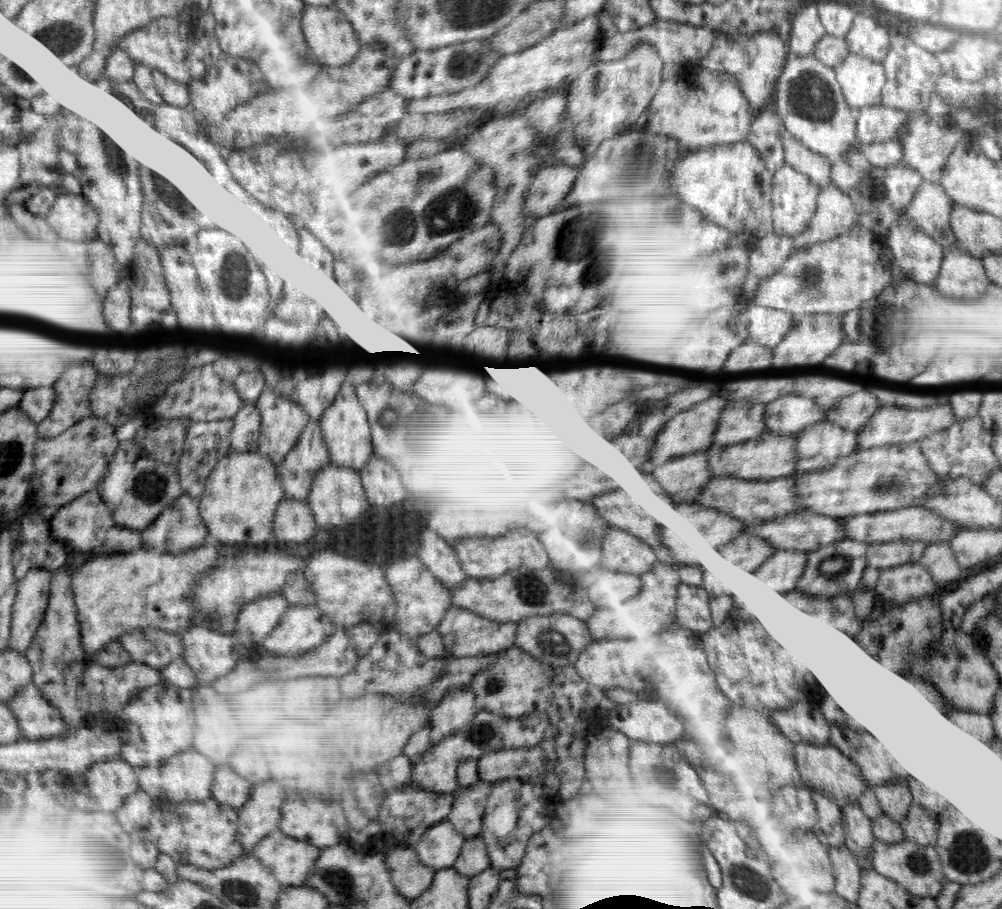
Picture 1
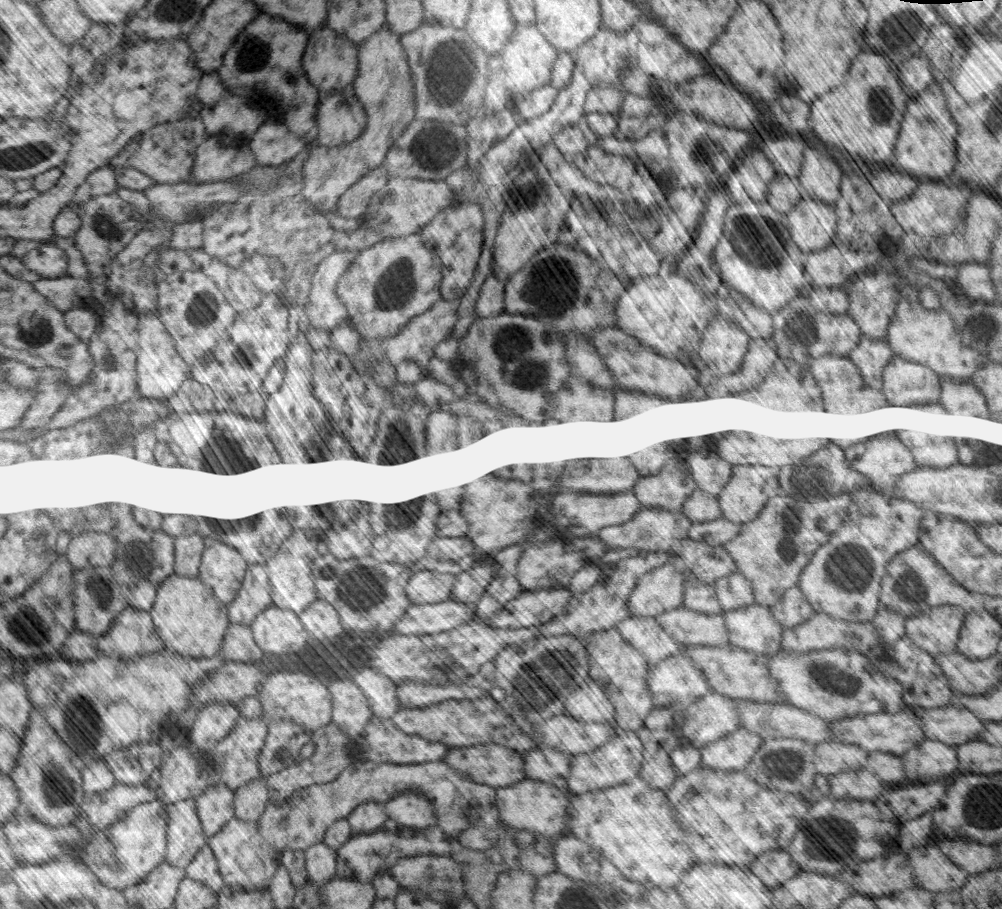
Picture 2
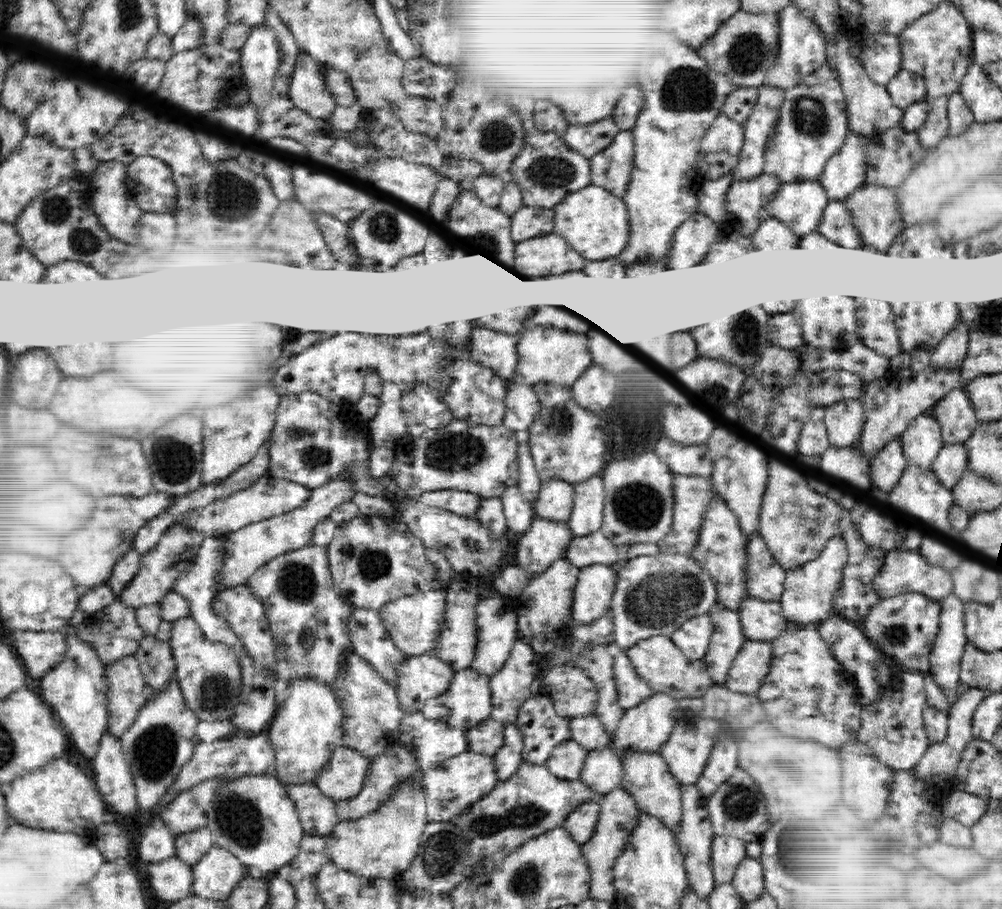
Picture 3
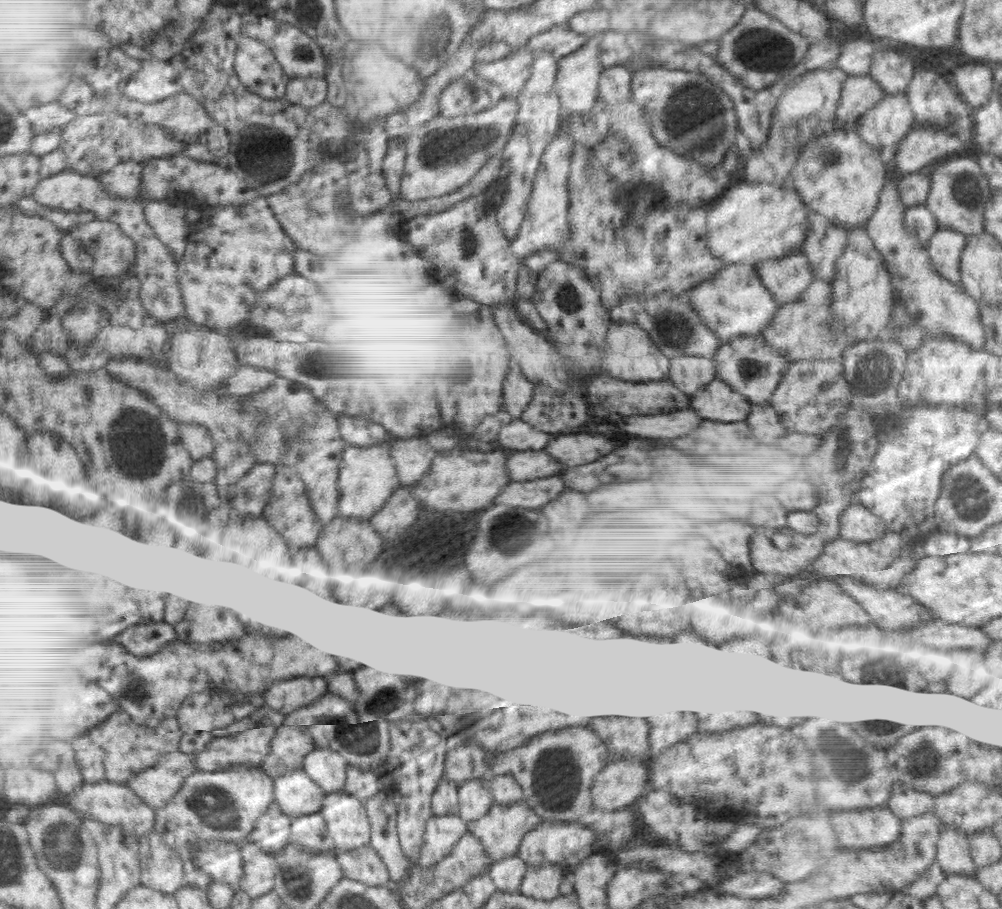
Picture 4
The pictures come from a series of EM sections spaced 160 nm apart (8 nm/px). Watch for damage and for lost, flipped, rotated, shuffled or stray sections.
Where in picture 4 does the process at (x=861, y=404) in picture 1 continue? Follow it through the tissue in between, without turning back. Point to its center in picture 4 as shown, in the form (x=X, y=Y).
(x=860, y=525)

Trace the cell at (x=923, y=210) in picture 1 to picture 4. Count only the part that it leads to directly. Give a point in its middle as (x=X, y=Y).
(x=945, y=247)

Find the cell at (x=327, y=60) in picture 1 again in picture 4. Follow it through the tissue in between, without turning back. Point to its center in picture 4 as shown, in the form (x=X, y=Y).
(x=377, y=86)

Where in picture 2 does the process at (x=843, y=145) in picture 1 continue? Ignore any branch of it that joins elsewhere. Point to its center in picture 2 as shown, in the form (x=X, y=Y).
(x=758, y=254)

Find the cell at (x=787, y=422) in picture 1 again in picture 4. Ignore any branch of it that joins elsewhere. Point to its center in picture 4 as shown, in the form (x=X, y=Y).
(x=801, y=495)

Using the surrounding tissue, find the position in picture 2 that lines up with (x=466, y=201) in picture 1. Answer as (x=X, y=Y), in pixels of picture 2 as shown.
(x=413, y=287)

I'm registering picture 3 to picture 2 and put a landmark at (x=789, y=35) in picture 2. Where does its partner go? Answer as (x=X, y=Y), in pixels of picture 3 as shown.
(x=43, y=833)

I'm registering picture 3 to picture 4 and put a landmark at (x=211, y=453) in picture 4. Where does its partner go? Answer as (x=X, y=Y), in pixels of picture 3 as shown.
(x=501, y=199)

